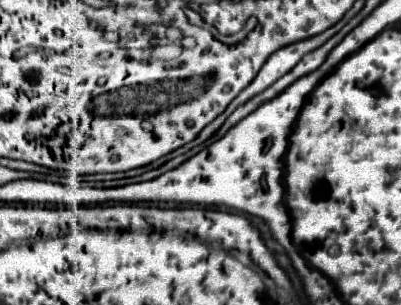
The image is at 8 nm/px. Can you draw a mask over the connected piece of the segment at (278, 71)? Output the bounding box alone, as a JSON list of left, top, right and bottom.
[188,25,338,147]

